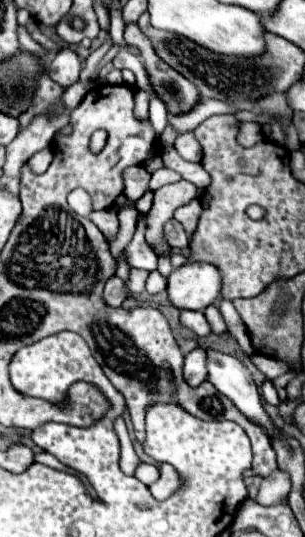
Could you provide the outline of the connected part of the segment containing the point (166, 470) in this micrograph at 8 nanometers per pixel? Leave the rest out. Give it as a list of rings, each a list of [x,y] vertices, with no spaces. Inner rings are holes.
[[[162,464],[159,467],[160,470],[160,480],[156,484],[150,486],[150,492],[156,500],[166,500],[170,494],[176,494],[178,488],[182,488],[182,480],[178,478],[180,474],[174,470],[174,467],[170,464]]]

